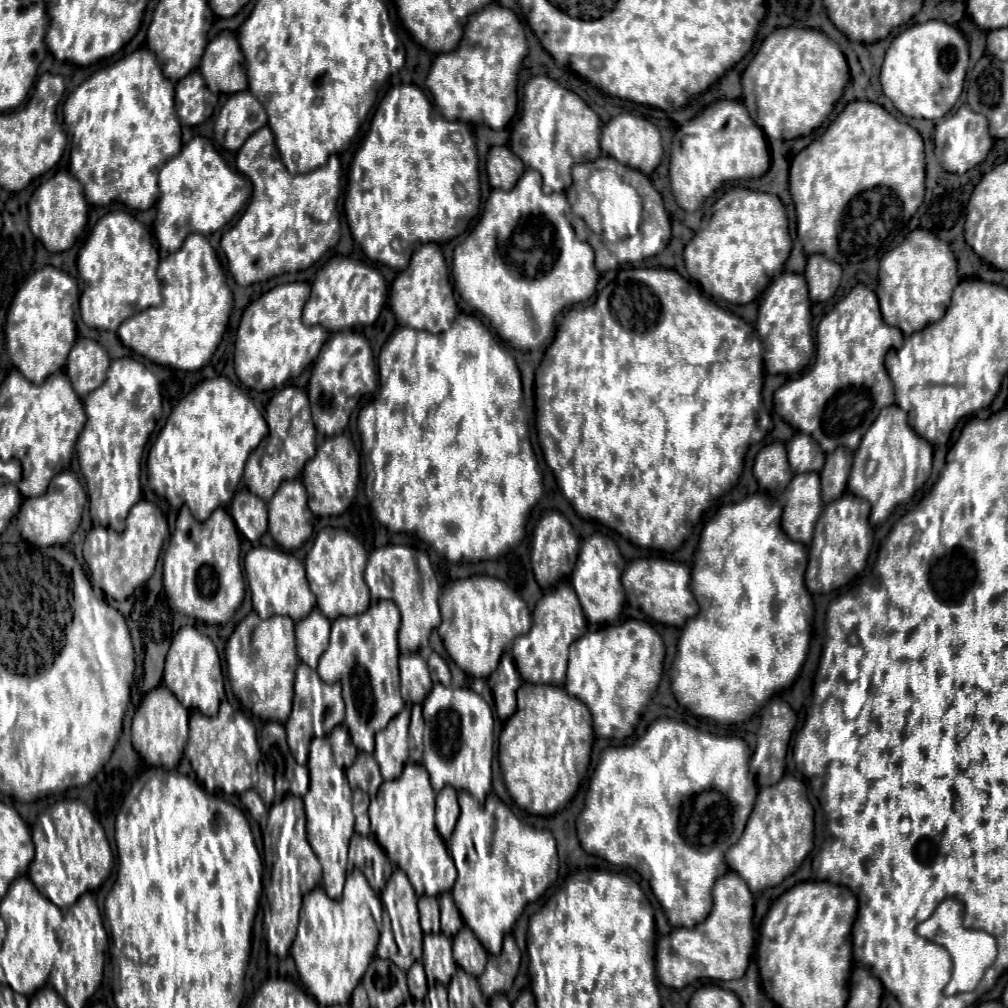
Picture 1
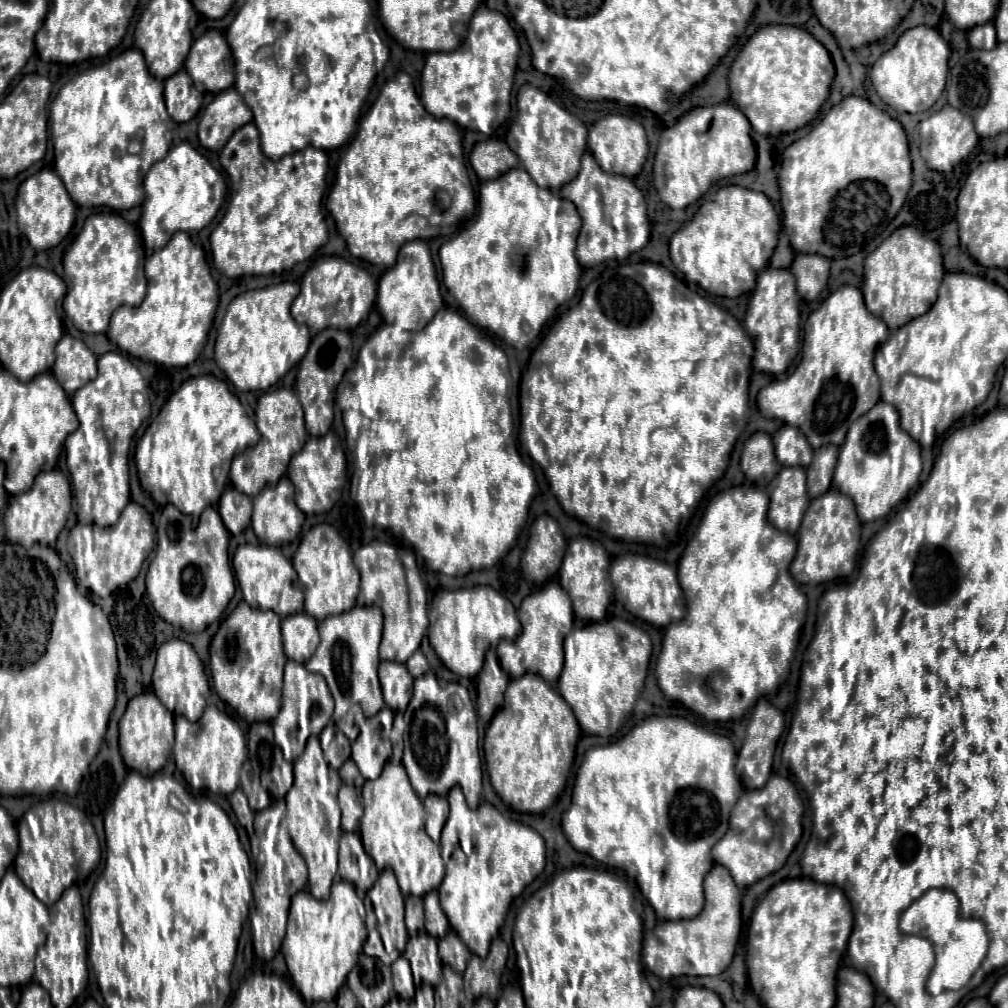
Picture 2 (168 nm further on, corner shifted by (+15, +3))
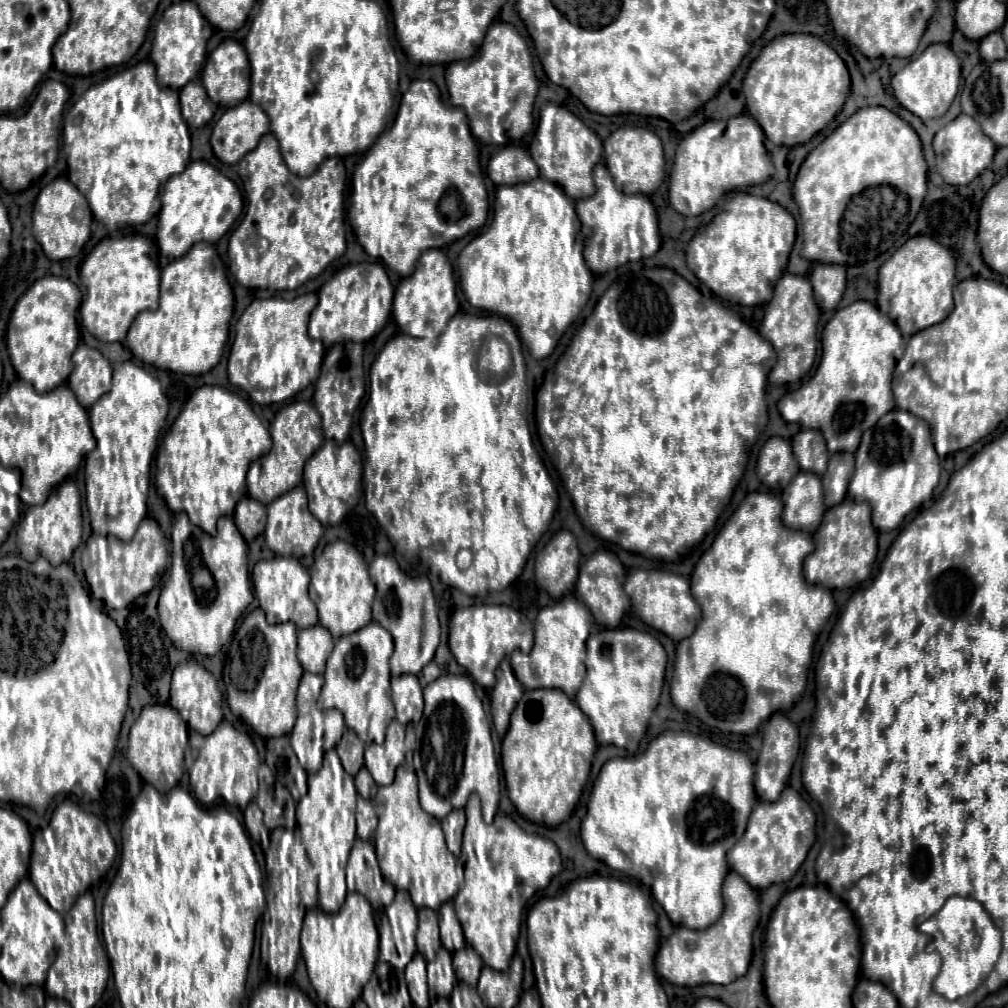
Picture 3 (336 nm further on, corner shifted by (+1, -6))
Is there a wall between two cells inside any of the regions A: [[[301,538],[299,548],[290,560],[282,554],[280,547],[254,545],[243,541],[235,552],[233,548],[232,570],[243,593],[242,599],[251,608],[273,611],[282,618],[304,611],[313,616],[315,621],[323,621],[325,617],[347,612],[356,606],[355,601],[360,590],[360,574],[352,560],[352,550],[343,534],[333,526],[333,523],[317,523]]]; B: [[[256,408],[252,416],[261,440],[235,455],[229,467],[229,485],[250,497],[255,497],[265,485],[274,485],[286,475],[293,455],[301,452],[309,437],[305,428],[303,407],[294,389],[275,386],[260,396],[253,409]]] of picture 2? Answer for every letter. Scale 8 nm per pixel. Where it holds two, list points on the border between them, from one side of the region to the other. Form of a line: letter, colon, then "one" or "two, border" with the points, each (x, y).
A: two, border (292, 559), (291, 564), (296, 572), (298, 584), (303, 594), (304, 610)
B: one

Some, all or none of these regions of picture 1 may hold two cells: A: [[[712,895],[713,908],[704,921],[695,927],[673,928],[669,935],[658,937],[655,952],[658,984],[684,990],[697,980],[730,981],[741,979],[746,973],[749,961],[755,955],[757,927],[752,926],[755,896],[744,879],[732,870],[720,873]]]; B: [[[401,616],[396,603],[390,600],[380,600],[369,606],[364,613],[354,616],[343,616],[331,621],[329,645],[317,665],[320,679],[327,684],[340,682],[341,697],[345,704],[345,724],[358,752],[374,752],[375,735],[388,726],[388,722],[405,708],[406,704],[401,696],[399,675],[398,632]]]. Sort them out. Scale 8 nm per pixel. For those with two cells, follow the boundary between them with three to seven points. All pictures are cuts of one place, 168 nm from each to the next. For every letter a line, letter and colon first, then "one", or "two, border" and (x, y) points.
A: one
B: one

